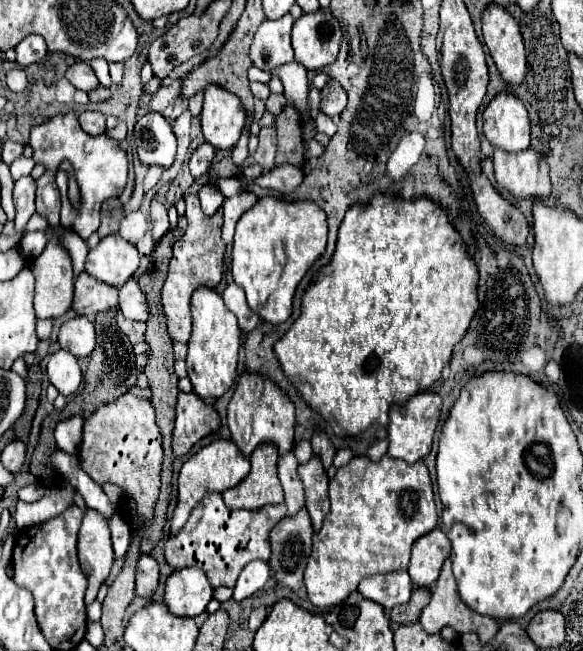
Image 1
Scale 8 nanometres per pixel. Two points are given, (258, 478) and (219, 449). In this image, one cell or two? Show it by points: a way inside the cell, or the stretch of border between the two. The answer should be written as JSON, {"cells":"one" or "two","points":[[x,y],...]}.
{"cells":"two","points":[[222,493],[224,490],[239,484],[250,473],[251,462],[249,457]]}

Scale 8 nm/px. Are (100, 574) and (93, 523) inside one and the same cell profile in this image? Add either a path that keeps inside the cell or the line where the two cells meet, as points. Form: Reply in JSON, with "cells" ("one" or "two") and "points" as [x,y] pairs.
{"cells":"one","points":[[98,545]]}

